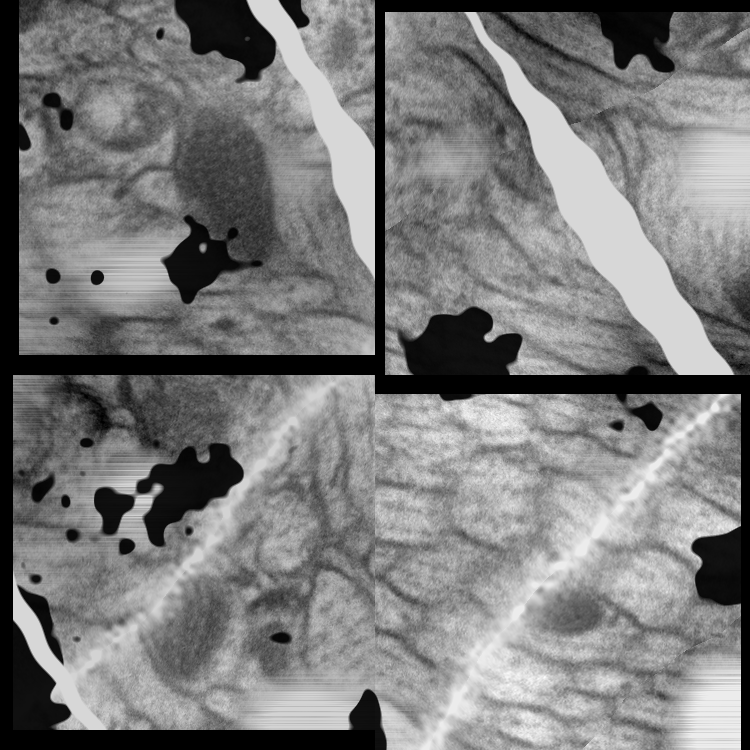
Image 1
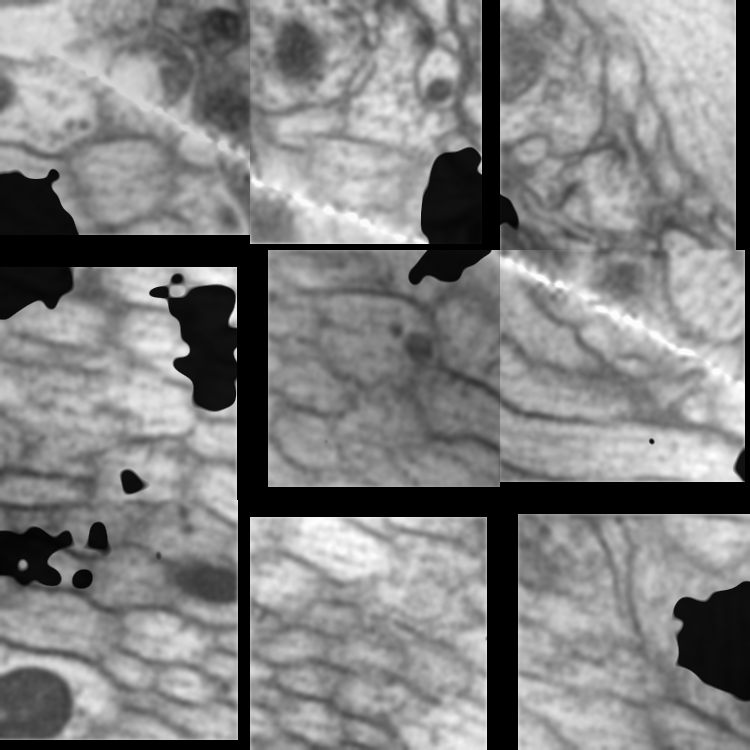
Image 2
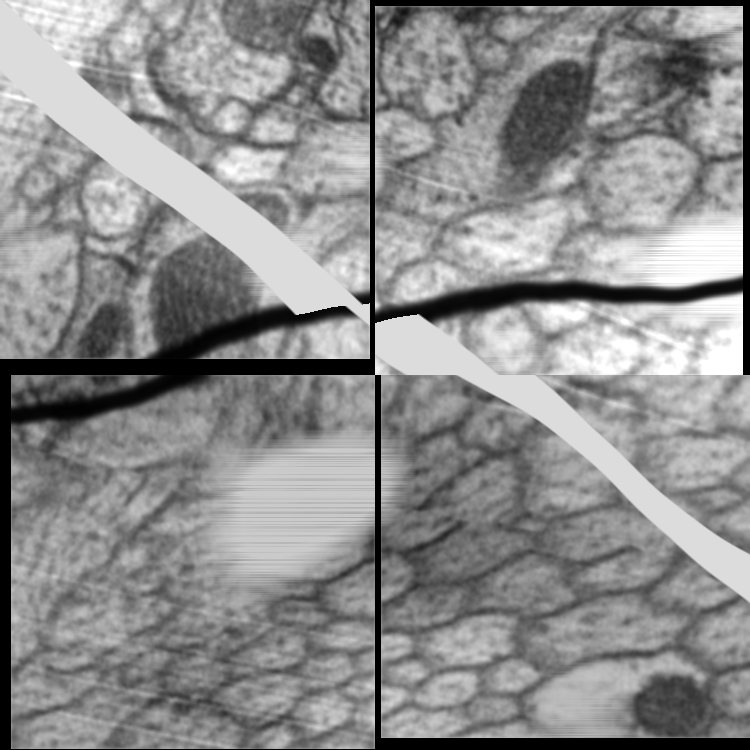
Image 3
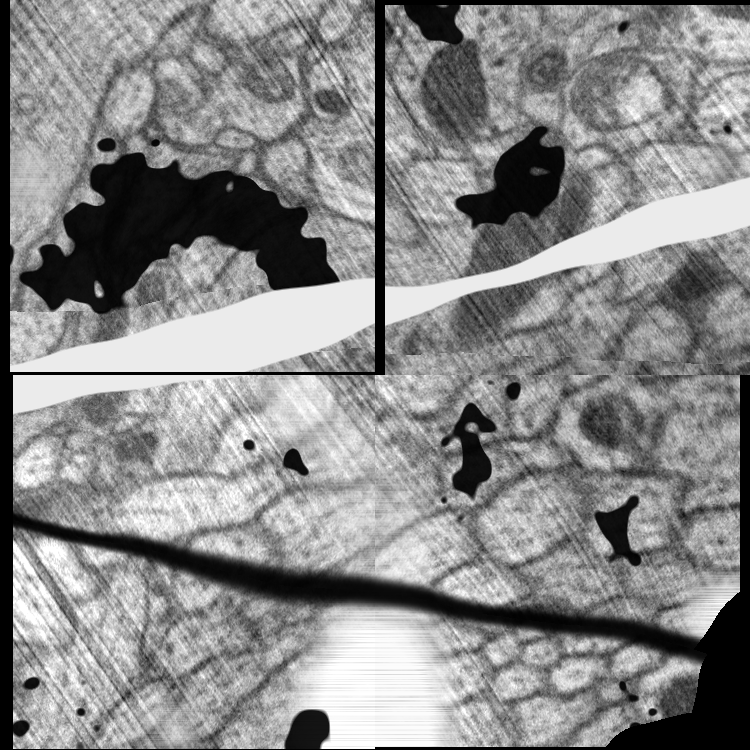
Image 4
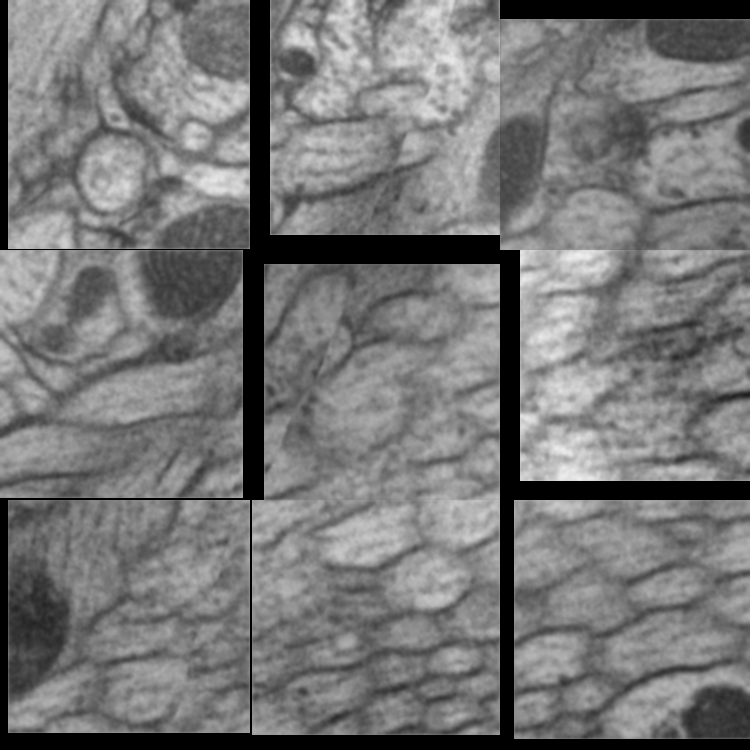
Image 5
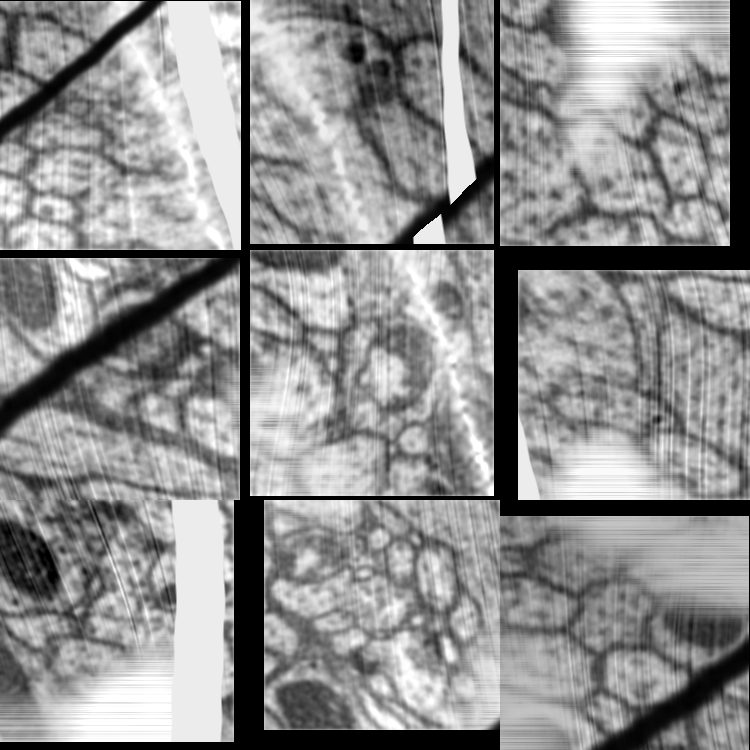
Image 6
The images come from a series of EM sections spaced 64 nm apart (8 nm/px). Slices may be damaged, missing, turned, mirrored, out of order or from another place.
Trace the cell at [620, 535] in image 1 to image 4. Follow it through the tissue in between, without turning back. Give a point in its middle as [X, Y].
[526, 520]

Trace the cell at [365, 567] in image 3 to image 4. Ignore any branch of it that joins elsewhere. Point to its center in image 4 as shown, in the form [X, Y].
[481, 588]

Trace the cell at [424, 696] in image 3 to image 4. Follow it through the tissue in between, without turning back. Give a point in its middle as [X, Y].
[572, 674]

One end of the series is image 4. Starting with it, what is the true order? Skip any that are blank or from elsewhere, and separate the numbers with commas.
4, 6, 2, 1, 5, 3

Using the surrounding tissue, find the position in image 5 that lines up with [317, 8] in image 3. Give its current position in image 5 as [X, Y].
[292, 18]

